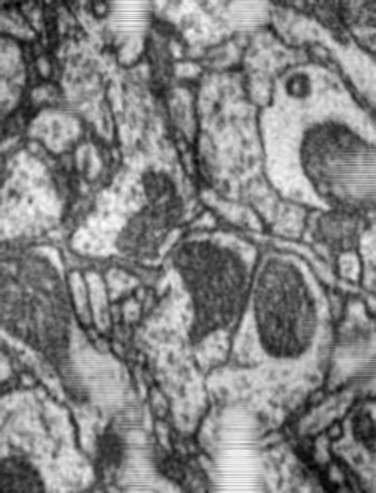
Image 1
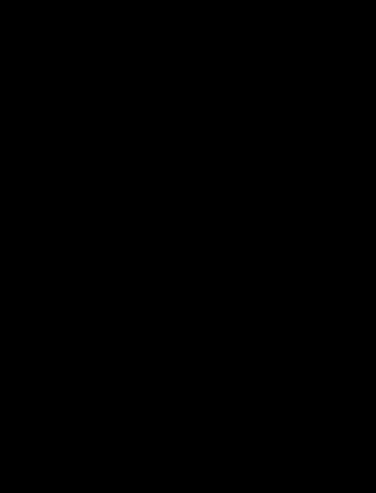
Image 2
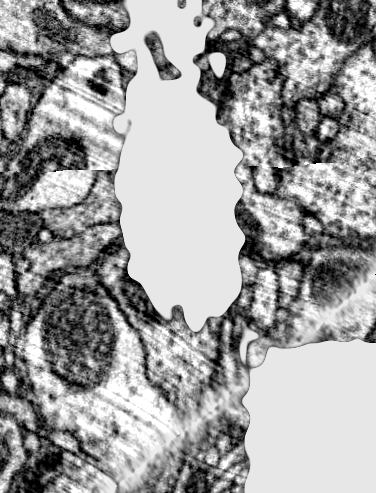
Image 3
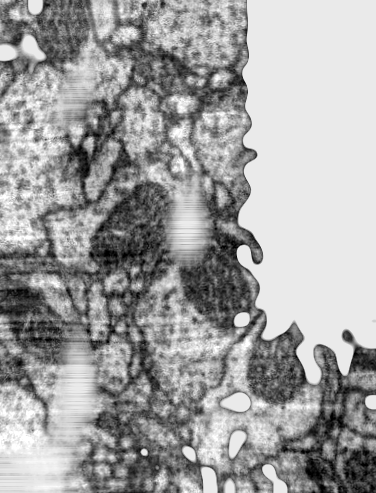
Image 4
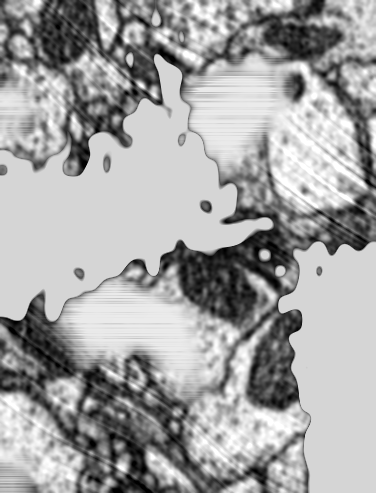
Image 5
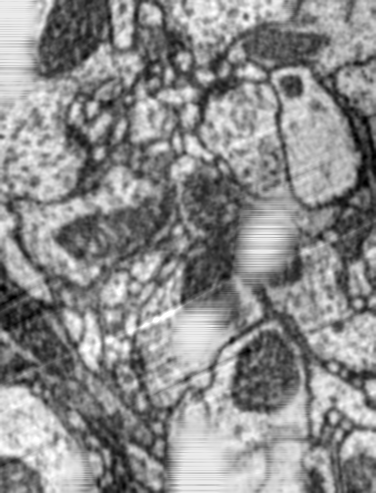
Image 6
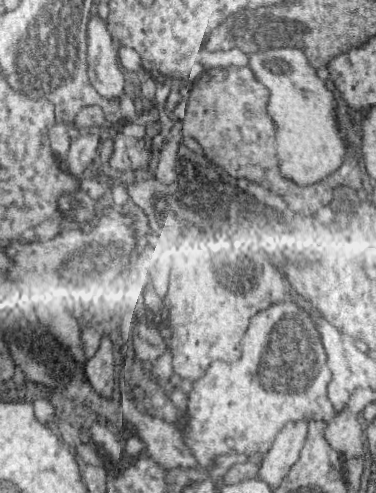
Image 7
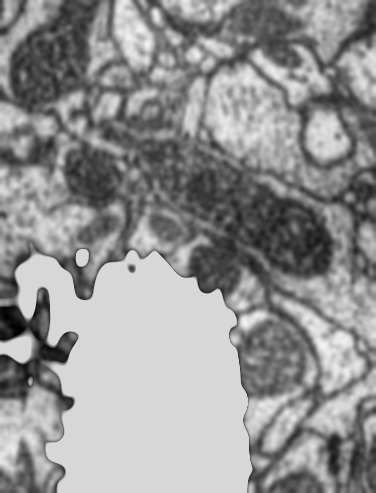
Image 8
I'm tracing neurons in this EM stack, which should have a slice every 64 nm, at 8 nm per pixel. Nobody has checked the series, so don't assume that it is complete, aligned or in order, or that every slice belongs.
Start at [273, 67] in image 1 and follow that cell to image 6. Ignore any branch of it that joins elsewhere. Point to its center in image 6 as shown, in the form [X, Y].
[253, 73]

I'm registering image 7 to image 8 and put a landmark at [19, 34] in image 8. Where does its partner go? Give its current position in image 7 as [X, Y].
[17, 26]

